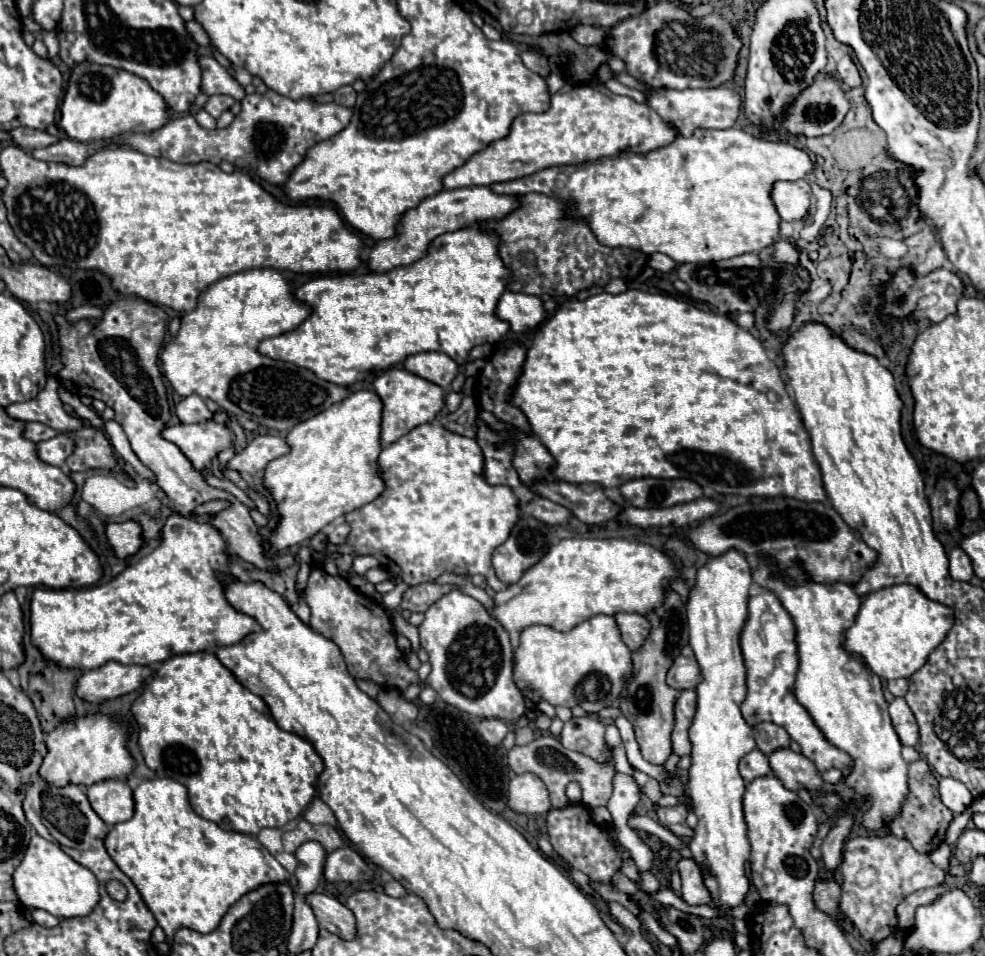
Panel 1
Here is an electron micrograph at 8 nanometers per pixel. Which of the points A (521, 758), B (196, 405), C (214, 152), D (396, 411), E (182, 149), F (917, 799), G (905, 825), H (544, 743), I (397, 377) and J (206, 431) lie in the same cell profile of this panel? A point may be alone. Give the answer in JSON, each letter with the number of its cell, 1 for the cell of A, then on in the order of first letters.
{"A":1,"B":2,"C":3,"D":4,"E":3,"F":5,"G":5,"H":1,"I":4,"J":6}

